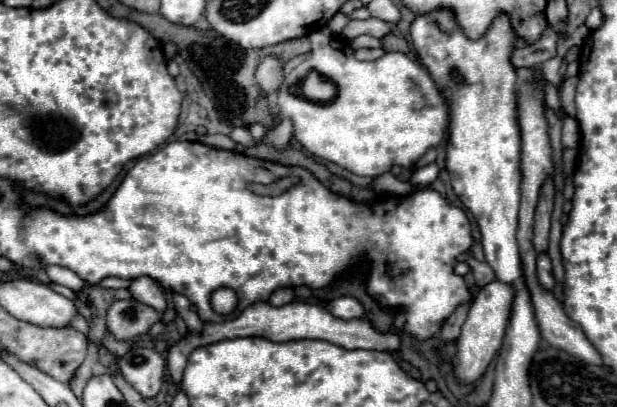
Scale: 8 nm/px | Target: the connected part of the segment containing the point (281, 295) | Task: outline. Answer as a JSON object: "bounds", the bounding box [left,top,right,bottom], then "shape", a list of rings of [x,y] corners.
{"bounds":[268,289,294,307],"shape":[[[278,289],[278,291],[272,293],[268,303],[274,305],[274,307],[282,307],[282,305],[292,303],[292,299],[294,299],[294,289]]]}

